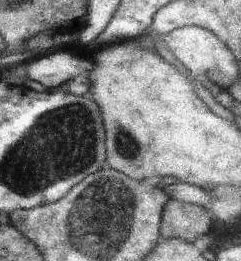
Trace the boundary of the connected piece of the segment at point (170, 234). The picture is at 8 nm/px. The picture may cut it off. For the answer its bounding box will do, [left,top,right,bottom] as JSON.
[161,200,211,242]

